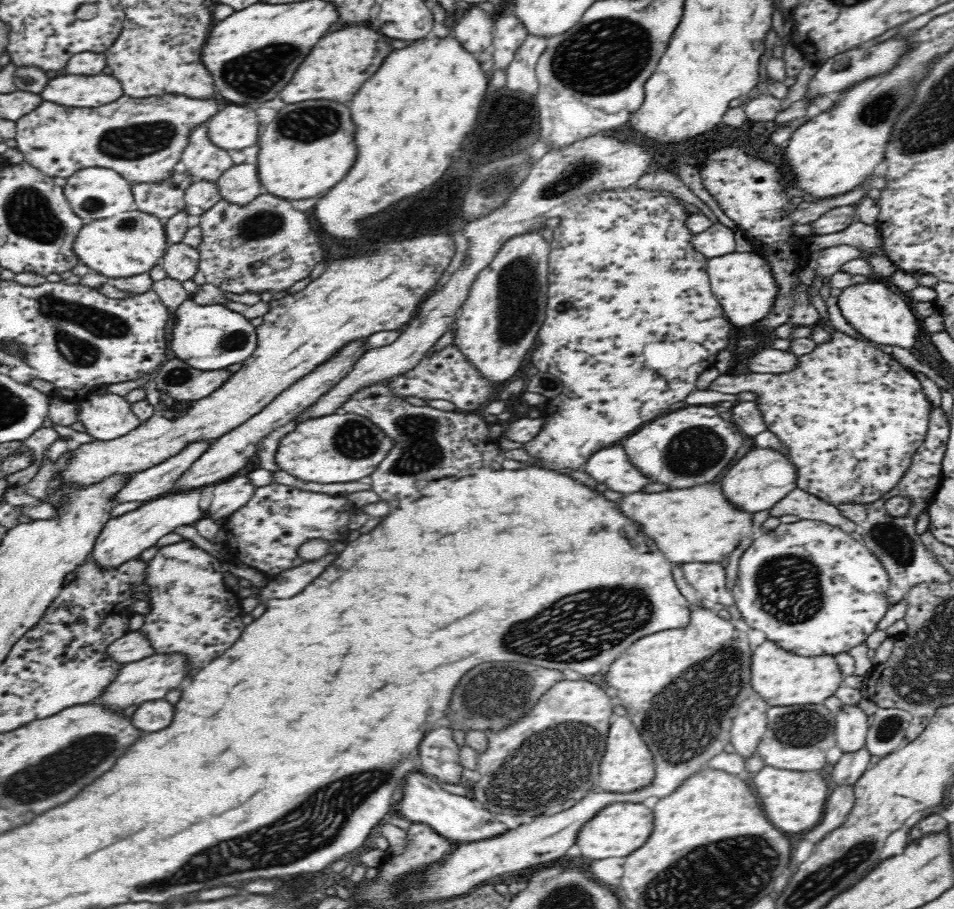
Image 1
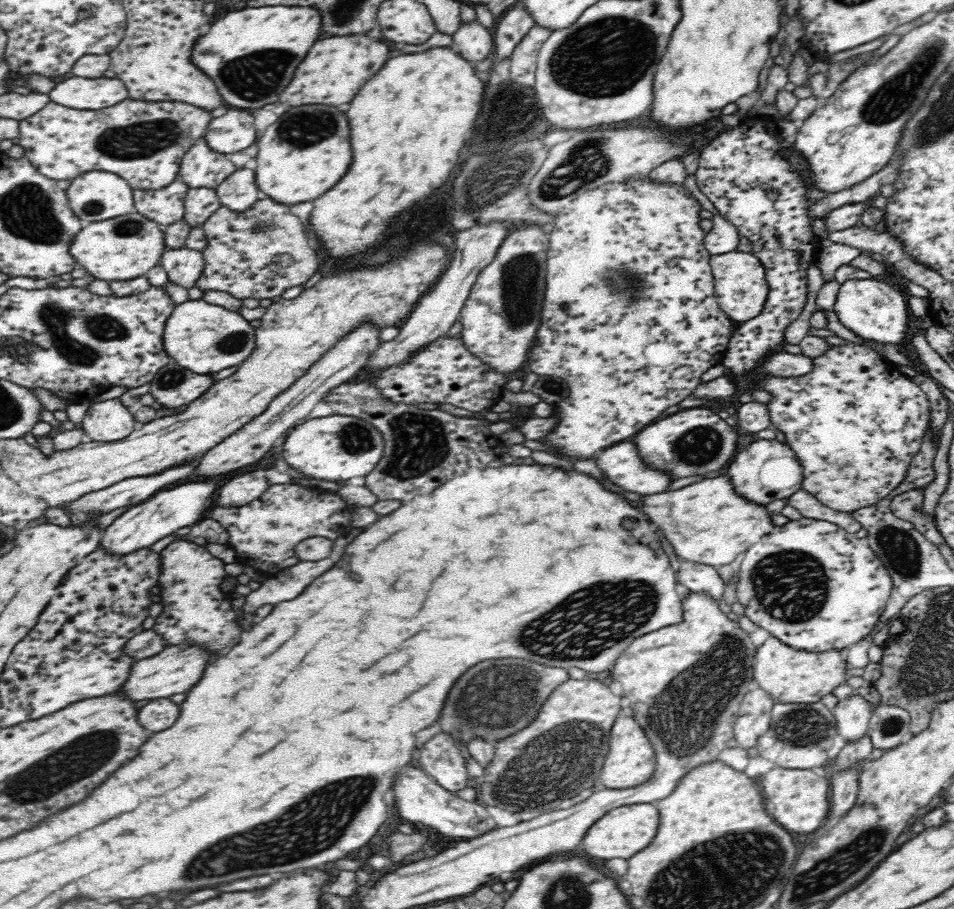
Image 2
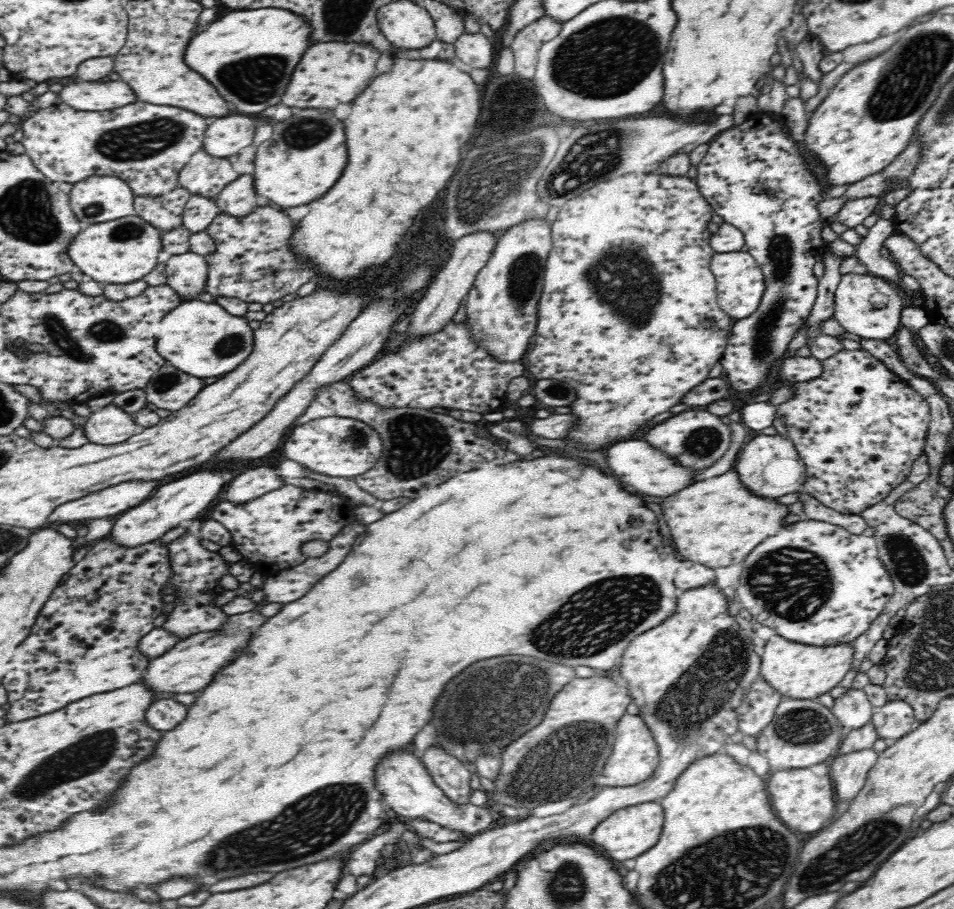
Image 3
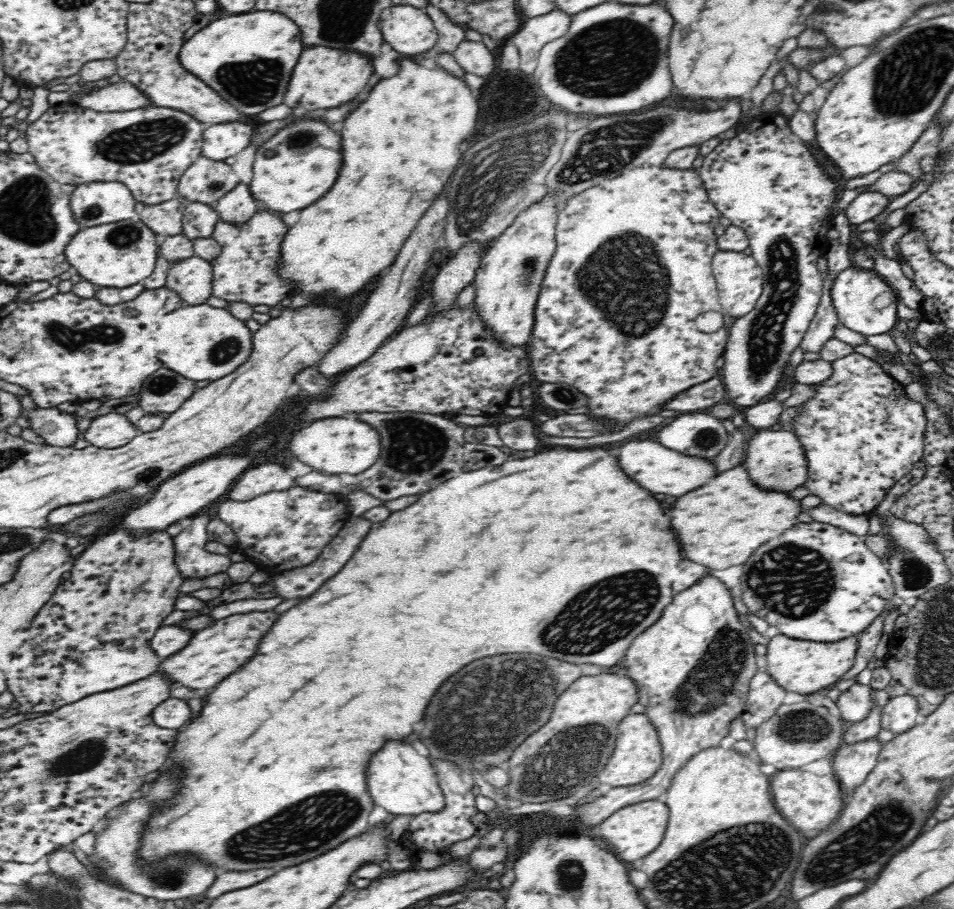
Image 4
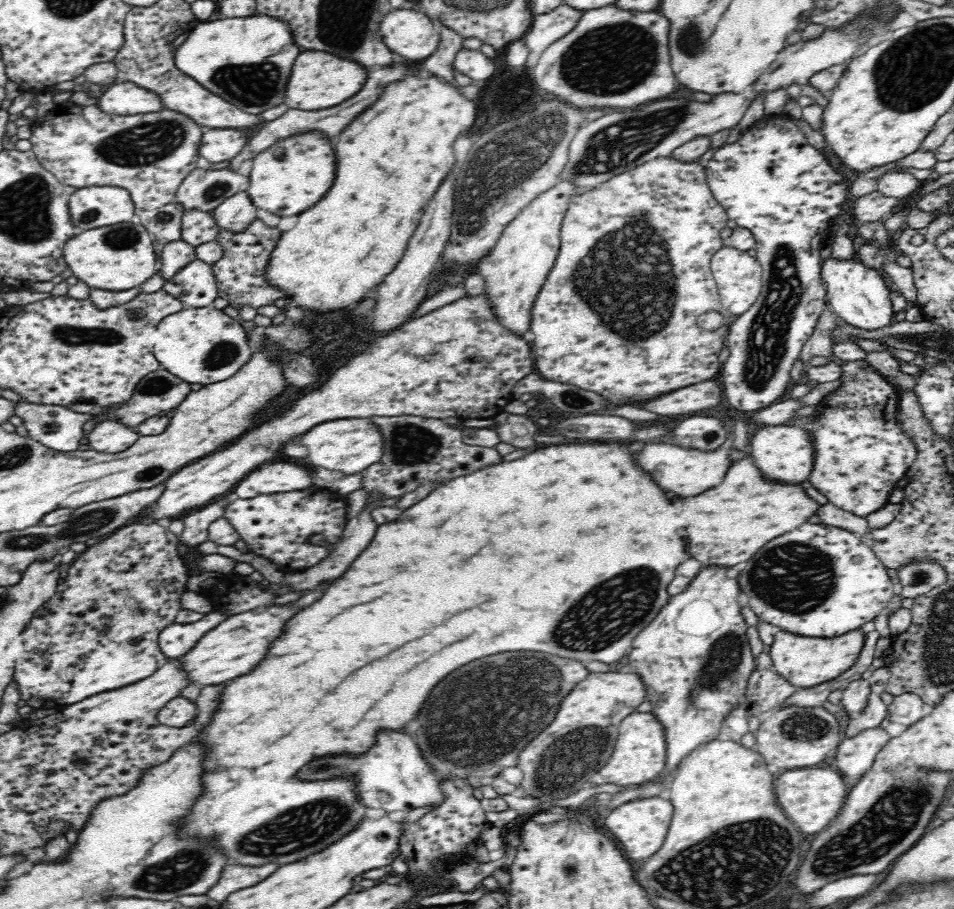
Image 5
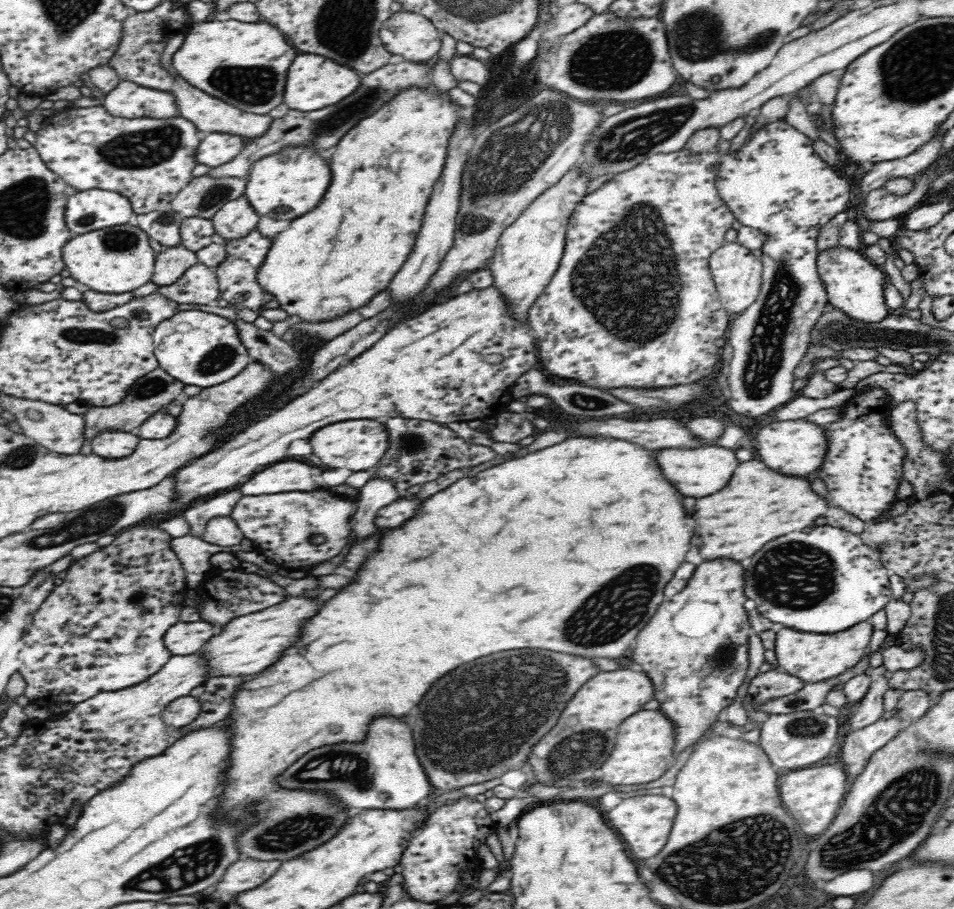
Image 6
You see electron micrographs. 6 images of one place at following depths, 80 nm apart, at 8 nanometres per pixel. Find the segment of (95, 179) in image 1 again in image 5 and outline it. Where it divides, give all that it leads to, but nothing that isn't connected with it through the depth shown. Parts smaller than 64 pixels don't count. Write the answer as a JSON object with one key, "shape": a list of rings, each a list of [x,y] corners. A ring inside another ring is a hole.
{"shape":[[[89,186],[67,197],[72,226],[80,231],[137,221],[131,195],[116,186]]]}

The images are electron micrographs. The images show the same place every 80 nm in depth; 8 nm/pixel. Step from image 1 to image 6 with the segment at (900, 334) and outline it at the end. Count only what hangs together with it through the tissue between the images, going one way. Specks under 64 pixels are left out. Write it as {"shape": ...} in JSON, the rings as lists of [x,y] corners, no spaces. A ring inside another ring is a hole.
{"shape":[[[841,244],[818,250],[816,254],[818,276],[828,293],[829,305],[845,312],[850,318],[862,322],[880,322],[891,310],[884,302],[884,271],[868,260],[861,249],[846,248]]]}

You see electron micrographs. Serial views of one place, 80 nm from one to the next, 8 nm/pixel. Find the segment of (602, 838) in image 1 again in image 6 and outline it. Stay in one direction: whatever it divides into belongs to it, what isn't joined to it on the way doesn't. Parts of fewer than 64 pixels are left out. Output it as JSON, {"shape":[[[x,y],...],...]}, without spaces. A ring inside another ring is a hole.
{"shape":[[[662,794],[622,797],[619,805],[605,812],[608,824],[616,828],[616,832],[622,836],[630,852],[638,858],[652,858],[664,848],[676,814],[677,804],[674,799]]]}

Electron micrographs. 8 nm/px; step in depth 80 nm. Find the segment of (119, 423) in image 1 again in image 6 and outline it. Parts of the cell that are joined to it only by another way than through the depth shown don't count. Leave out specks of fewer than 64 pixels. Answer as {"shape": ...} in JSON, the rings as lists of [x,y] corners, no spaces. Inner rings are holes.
{"shape":[[[104,432],[91,440],[93,454],[105,460],[122,460],[136,452],[139,438],[135,433]]]}

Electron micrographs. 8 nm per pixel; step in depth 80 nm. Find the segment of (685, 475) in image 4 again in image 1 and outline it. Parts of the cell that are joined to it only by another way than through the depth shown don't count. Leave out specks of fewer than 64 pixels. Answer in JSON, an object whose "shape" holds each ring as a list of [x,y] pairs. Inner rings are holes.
{"shape":[[[618,443],[596,452],[588,460],[586,470],[598,482],[606,482],[614,492],[634,494],[634,492],[642,492],[646,486],[654,484],[654,480],[640,474],[640,469],[634,468],[632,464],[626,449],[621,443]]]}

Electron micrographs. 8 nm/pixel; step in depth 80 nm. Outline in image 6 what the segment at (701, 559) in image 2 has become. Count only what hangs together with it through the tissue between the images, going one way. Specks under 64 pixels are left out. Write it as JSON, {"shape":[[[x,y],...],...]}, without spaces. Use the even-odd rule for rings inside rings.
{"shape":[[[757,458],[748,460],[748,462],[741,463],[736,468],[736,474],[732,476],[732,482],[724,490],[696,500],[696,506],[694,506],[696,532],[704,540],[702,556],[704,556],[704,560],[708,560],[708,558],[732,558],[732,560],[750,558],[766,542],[770,542],[770,540],[774,540],[782,534],[788,534],[788,532],[794,532],[794,530],[804,530],[806,526],[812,526],[816,518],[826,516],[830,506],[834,505],[828,504],[826,498],[818,496],[810,488],[810,482],[806,478],[786,476],[786,474],[780,474],[777,470],[768,470],[766,463]]]}

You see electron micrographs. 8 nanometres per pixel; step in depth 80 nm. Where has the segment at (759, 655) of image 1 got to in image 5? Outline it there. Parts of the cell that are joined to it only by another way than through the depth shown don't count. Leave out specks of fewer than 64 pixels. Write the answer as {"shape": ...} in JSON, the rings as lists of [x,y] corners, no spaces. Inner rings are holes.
{"shape":[[[862,628],[852,629],[851,632],[834,638],[800,636],[782,630],[774,635],[770,655],[775,664],[776,673],[798,688],[810,688],[810,686],[828,682],[852,668],[858,660],[865,640],[866,633]]]}

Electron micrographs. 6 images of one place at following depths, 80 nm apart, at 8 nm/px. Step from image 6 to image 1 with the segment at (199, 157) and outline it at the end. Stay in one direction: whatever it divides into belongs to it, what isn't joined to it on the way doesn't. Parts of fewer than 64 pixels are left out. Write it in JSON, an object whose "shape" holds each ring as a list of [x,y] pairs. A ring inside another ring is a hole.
{"shape":[[[229,103],[207,122],[208,137],[214,146],[228,151],[257,144],[261,129],[249,105]]]}

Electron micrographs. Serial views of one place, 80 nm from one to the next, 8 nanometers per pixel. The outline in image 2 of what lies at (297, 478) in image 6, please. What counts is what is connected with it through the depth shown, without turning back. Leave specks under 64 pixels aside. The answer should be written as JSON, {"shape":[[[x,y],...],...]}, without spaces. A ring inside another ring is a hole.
{"shape":[[[253,472],[236,475],[223,482],[218,492],[221,506],[244,506],[264,494],[271,486],[266,477],[256,477]]]}

